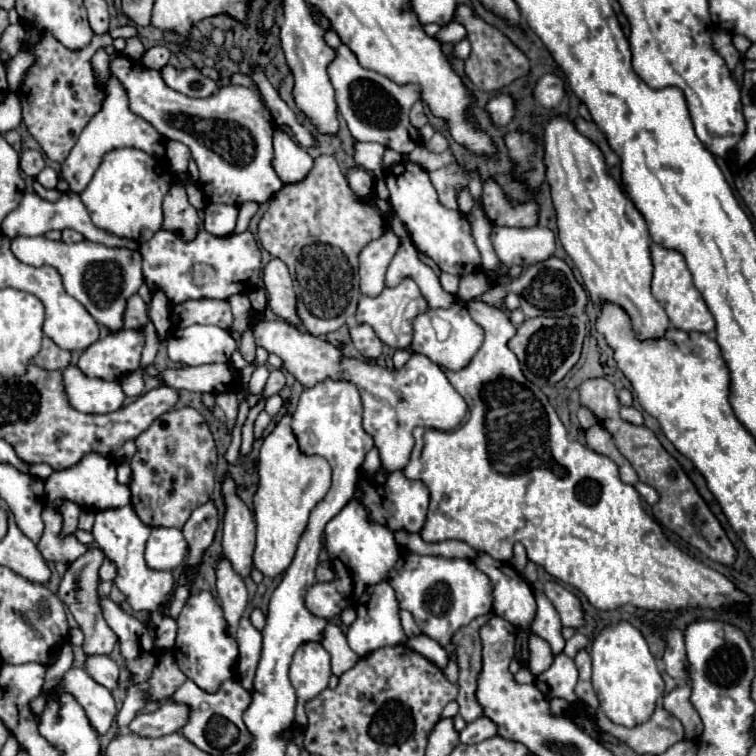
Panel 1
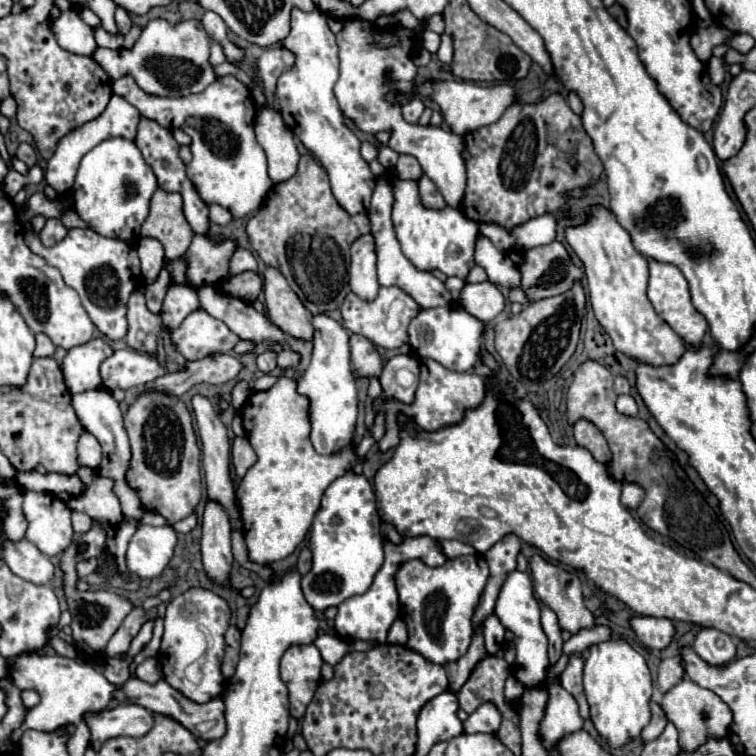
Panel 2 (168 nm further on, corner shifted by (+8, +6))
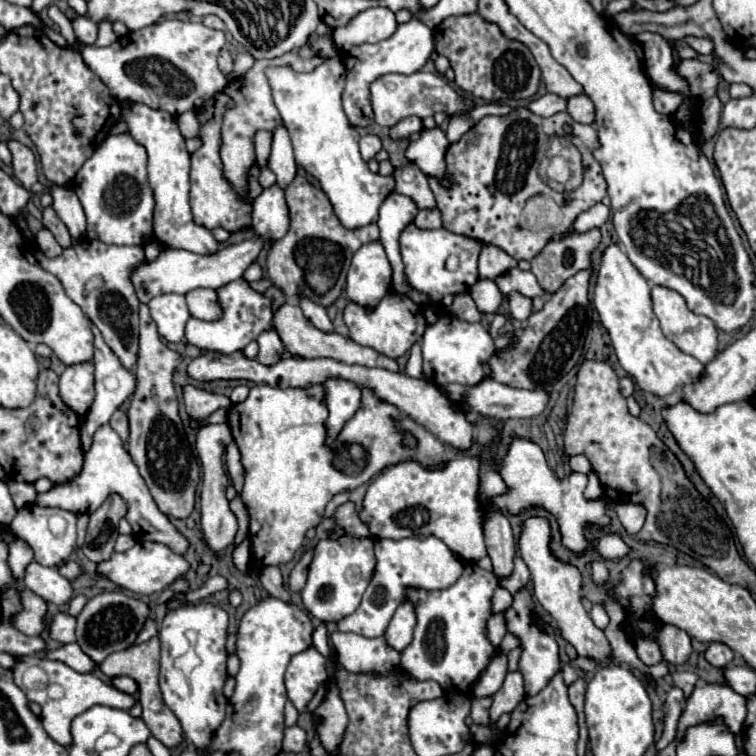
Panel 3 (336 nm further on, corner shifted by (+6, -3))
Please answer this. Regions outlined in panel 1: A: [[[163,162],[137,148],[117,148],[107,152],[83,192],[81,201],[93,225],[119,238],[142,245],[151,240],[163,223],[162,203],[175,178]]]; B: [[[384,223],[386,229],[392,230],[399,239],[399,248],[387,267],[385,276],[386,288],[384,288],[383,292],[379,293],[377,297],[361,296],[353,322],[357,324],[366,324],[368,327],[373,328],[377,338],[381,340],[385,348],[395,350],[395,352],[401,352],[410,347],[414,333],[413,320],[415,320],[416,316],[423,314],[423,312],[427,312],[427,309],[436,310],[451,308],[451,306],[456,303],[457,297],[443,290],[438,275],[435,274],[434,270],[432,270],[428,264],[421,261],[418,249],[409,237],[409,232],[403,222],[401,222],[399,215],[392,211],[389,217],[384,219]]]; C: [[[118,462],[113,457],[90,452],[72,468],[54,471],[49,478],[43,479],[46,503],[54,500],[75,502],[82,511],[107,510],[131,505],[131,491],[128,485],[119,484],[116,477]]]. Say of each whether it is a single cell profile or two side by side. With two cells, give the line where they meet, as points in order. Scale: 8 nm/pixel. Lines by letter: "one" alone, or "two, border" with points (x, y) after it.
A: one
B: two, border (386, 287), (391, 287), (404, 278), (410, 277), (420, 291), (428, 308)
C: one

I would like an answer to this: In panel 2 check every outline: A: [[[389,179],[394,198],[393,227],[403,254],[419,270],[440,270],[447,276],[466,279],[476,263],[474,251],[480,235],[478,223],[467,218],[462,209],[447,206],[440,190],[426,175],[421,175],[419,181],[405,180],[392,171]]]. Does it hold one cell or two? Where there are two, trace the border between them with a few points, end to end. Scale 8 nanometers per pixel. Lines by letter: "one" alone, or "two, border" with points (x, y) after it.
A: two, border (418, 181), (417, 186), (420, 200), (425, 205), (432, 208), (446, 206)

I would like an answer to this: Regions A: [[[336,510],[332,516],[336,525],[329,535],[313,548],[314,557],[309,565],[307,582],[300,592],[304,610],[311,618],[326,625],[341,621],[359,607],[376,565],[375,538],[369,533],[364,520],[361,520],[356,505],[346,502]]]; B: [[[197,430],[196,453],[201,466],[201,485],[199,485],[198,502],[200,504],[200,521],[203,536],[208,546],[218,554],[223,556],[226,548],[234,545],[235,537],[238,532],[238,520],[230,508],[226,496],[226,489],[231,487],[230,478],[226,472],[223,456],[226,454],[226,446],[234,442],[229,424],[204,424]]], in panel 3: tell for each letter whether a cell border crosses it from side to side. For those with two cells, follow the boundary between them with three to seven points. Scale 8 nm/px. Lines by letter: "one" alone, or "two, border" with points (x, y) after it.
A: one
B: one

